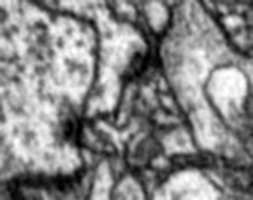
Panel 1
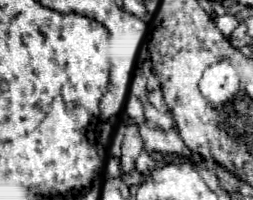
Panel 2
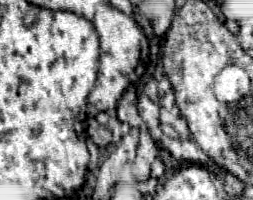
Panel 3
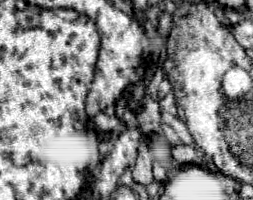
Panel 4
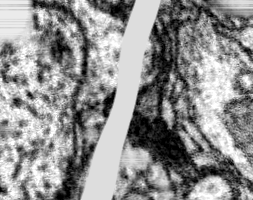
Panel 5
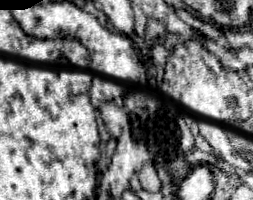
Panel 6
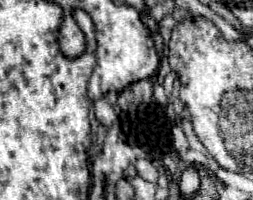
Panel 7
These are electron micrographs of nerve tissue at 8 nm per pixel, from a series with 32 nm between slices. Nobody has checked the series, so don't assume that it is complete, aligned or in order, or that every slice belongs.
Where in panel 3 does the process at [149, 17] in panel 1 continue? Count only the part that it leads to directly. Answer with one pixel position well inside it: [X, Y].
[162, 18]

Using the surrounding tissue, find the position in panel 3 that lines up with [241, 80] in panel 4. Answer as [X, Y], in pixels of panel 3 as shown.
[238, 80]

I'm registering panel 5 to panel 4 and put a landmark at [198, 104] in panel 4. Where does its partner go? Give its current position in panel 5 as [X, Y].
[209, 102]

